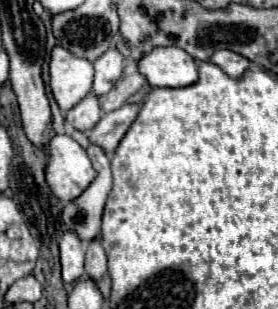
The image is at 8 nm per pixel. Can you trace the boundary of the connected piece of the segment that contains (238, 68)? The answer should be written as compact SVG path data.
M217 50L211 56L211 62L217 64L231 78L239 78L249 68L249 60L245 56L241 56L241 54L231 52L231 50Z

